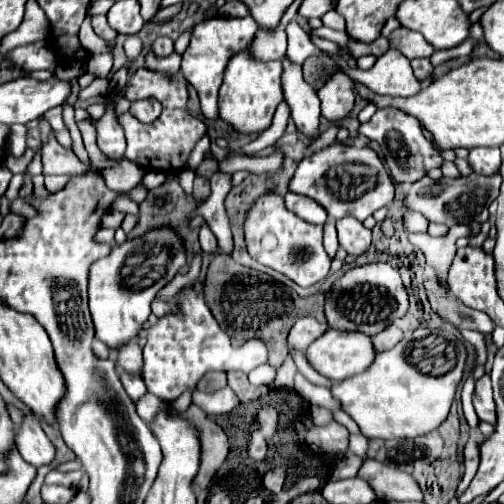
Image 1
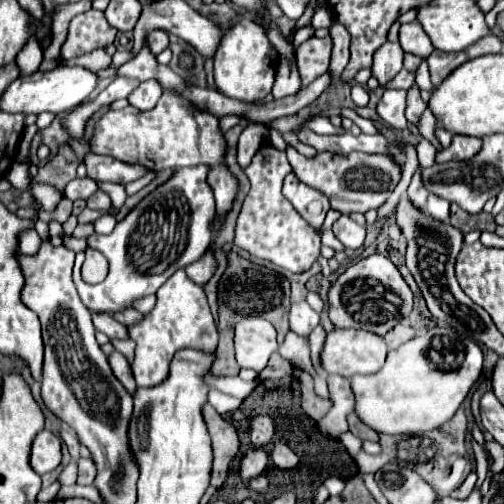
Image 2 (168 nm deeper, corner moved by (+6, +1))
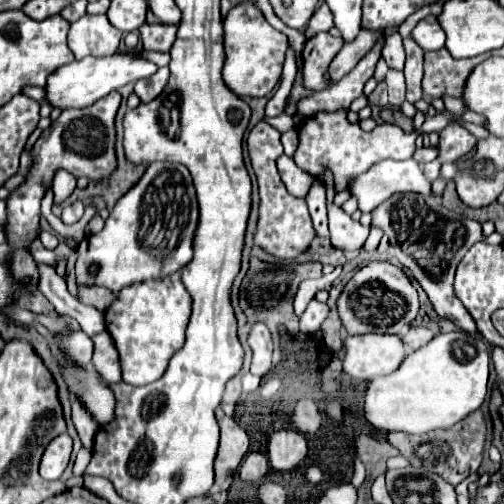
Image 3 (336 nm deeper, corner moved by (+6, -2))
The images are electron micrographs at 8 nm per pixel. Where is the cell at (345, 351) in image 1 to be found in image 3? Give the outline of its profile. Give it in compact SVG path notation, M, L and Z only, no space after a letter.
M361 334L361 336L347 336L345 340L345 360L343 372L355 380L371 380L375 376L385 376L397 370L405 358L405 344L395 334Z

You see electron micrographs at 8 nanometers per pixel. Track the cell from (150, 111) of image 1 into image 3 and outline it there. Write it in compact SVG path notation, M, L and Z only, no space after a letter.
M159 68L153 76L137 80L135 82L135 94L141 98L141 102L151 102L161 94L169 78L169 68Z

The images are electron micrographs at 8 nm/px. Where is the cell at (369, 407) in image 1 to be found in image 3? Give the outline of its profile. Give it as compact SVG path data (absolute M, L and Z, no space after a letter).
M463 330L437 334L427 346L405 356L397 372L373 378L365 396L365 418L383 432L401 430L407 434L425 434L437 428L451 428L471 412L479 410L487 398L489 386L489 342L483 336Z

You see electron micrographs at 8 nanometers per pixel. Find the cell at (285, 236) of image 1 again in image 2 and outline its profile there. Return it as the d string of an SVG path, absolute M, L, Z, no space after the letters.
M263 143L257 155L253 157L251 165L245 169L245 175L251 181L249 195L243 201L241 213L235 223L235 245L245 249L247 253L271 261L291 273L305 273L313 267L313 263L321 255L321 233L341 216L341 213L330 209L323 223L317 231L305 223L305 219L293 209L293 205L281 195L283 179L291 173L291 165L283 151L273 149L269 143Z

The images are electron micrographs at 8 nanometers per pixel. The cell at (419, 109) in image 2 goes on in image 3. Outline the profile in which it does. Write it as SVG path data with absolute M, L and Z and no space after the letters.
M413 38L403 40L405 52L407 52L407 62L405 62L405 80L407 80L407 100L413 104L421 100L421 78L423 78L423 50L413 42Z

